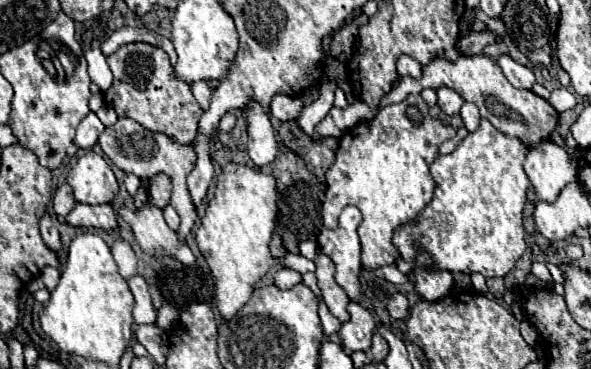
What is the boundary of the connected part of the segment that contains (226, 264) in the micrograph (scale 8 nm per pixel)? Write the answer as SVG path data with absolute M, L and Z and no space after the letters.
M226 163L218 175L216 193L208 203L206 215L196 231L196 243L204 255L214 281L218 309L224 319L230 319L250 299L256 281L260 281L272 265L284 265L298 273L314 271L314 263L302 255L272 257L268 251L270 237L276 221L276 179L258 169L250 169L238 163Z

